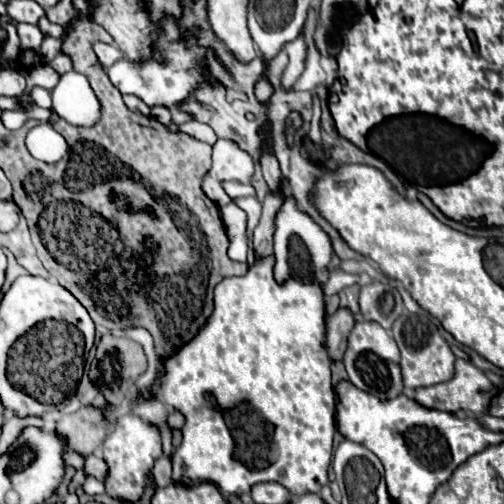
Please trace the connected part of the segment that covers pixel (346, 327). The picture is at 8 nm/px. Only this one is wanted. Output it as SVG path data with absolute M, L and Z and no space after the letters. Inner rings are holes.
M339 308L335 314L329 316L327 322L327 350L333 360L341 360L347 348L347 336L353 328L355 320L349 308Z

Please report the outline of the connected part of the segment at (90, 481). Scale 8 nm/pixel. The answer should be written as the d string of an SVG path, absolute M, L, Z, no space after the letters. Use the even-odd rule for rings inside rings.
M87 476L85 484L83 484L83 492L89 494L89 496L97 496L97 494L103 494L105 492L105 486L101 480L93 478L93 476Z

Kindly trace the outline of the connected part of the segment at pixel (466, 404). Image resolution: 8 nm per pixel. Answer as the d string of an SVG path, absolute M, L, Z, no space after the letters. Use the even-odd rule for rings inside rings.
M461 358L455 360L455 374L451 380L441 382L441 384L433 384L427 388L417 388L411 392L411 396L415 396L415 400L419 400L419 404L423 404L427 408L439 408L445 412L457 412L461 408L461 410L471 412L475 416L485 414L491 406L493 396L497 396L497 394L499 394L499 388L487 380L483 370L475 368L471 362L461 360Z

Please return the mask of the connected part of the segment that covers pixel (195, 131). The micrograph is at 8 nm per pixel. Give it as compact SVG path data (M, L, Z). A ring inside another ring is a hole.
M191 120L191 122L185 122L185 124L175 124L175 122L171 122L171 124L169 124L169 128L171 128L171 130L185 132L185 134L189 134L189 136L193 136L193 138L201 140L201 142L207 142L207 144L211 144L211 146L217 142L215 132L213 132L207 124L197 122L197 120Z

